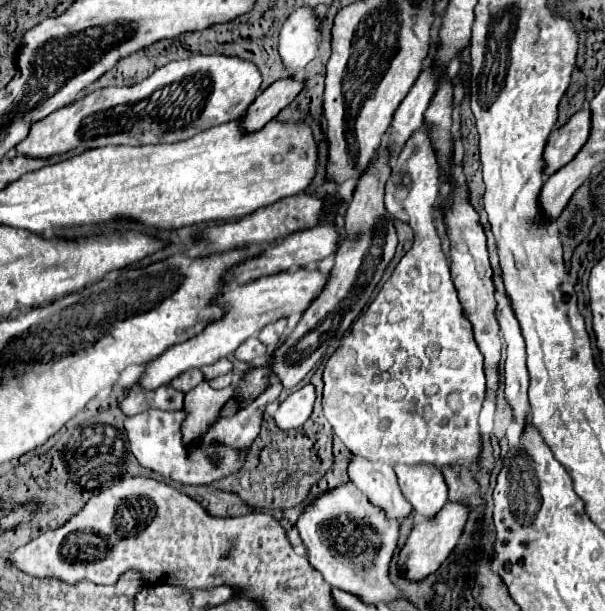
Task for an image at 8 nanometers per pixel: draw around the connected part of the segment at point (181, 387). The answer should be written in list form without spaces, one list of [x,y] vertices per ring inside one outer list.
[[[190,369],[188,373],[182,373],[180,377],[174,377],[170,381],[170,385],[182,393],[188,393],[190,389],[194,389],[200,381],[204,381],[204,375],[200,369]]]

